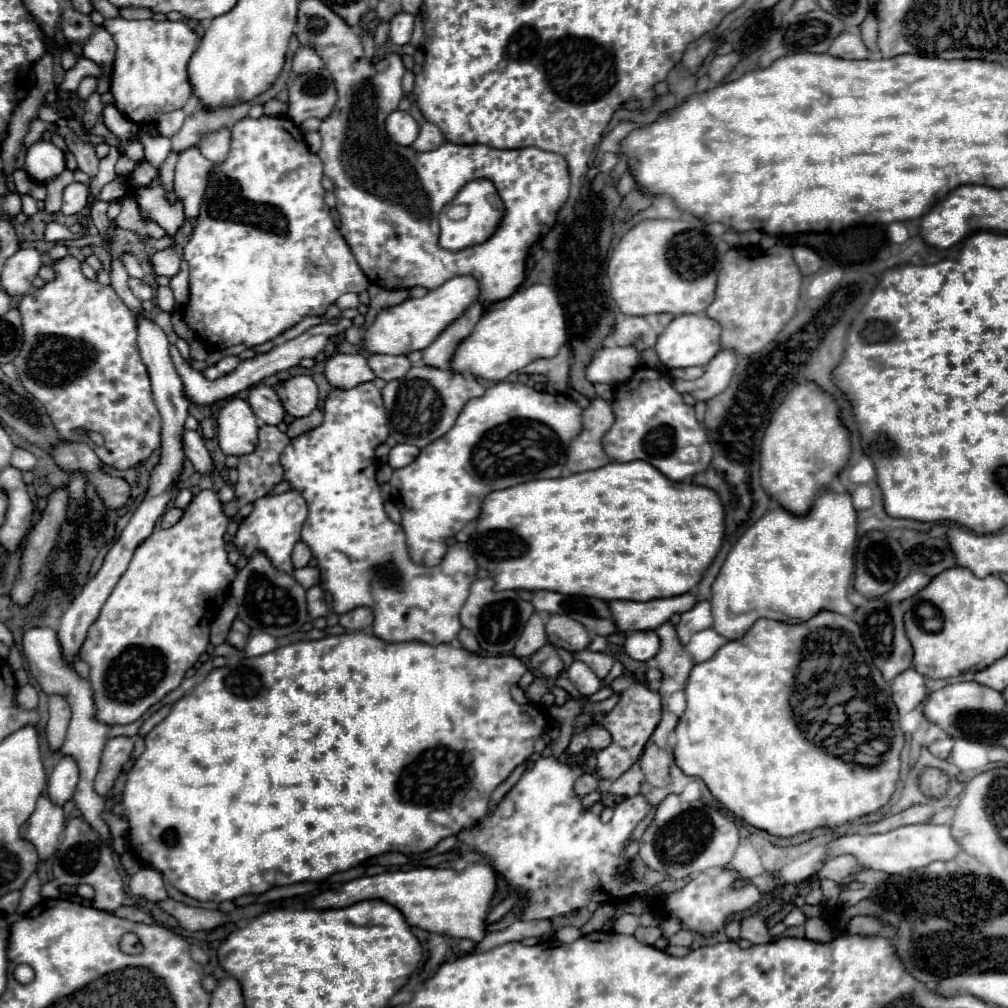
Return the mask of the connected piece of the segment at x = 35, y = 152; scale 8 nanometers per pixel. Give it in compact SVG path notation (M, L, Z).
M39 140L27 148L23 170L35 182L47 184L49 180L57 178L65 170L65 154L53 142Z

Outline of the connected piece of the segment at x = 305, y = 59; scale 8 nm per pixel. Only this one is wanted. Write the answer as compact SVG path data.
M301 46L301 48L297 50L295 58L293 58L293 72L297 72L297 74L303 74L303 72L307 72L307 70L321 70L323 66L325 66L323 60L315 54L313 48Z

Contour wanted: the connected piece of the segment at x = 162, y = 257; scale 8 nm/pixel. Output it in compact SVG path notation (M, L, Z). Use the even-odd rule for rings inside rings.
M165 248L165 250L159 250L153 254L153 272L157 276L175 276L179 272L179 264L181 264L181 258L177 254L175 248Z

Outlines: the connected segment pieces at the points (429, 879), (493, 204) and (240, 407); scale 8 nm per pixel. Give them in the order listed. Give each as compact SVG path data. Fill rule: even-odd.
M471 864L463 872L453 872L450 867L414 867L410 870L391 870L391 872L383 872L377 876L363 876L363 878L351 880L343 884L339 890L327 890L327 892L313 896L313 900L309 900L305 906L315 908L315 910L327 910L327 908L343 908L343 906L351 906L361 900L377 898L377 900L385 900L387 904L395 906L407 918L409 926L417 926L427 932L437 932L437 934L445 934L451 938L469 938L477 944L485 936L483 920L487 916L489 902L495 890L497 890L497 872L491 868L491 864Z
M487 178L471 180L469 184L463 186L457 198L447 204L439 215L439 246L451 252L457 252L457 250L487 242L499 228L503 220L503 212L505 212L503 200L499 200L493 182Z
M231 398L217 416L217 440L225 456L251 454L257 446L257 418L243 398Z

